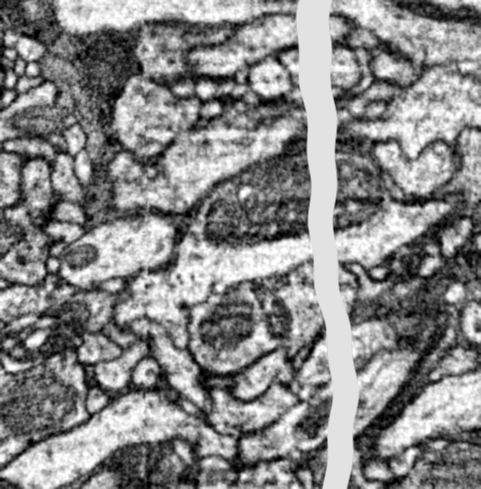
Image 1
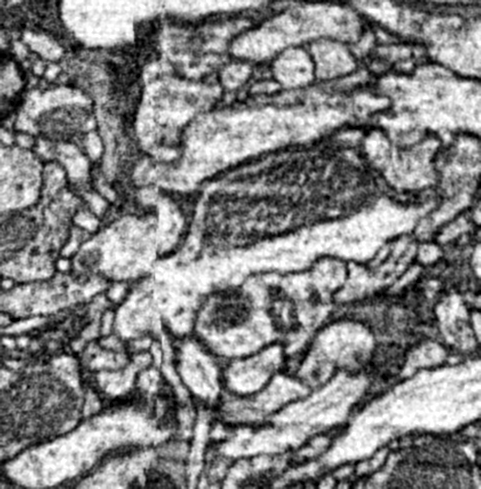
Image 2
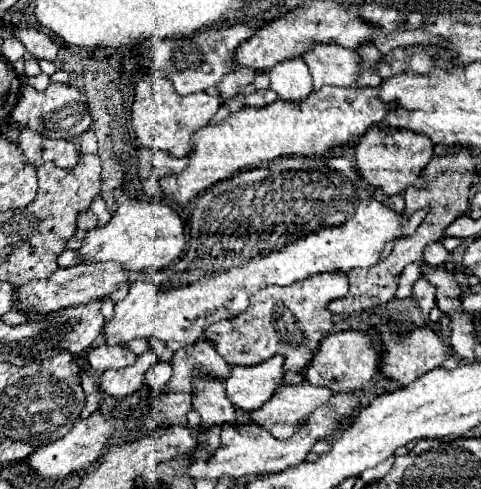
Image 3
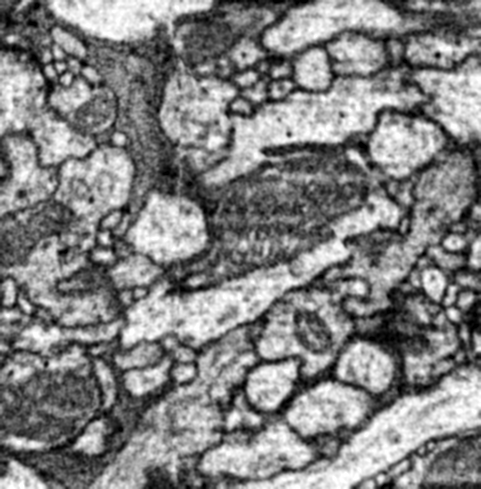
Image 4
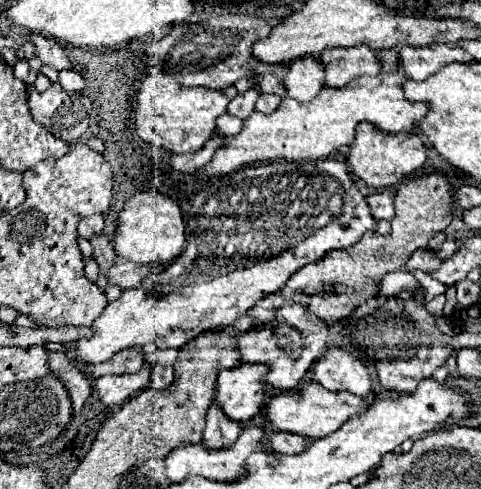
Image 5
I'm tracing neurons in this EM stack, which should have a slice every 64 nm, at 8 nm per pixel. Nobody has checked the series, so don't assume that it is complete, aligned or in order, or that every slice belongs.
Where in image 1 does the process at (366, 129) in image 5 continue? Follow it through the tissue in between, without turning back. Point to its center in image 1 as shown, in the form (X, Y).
(433, 169)

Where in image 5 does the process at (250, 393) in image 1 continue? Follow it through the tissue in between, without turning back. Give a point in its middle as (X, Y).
(240, 392)

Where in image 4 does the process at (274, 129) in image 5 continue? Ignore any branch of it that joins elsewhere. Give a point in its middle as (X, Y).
(352, 106)

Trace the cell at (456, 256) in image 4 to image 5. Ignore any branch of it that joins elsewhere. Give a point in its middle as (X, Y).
(426, 262)

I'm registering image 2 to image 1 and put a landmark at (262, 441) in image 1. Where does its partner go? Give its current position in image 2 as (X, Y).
(263, 431)

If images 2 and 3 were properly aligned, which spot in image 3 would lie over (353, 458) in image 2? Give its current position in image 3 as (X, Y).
(363, 464)

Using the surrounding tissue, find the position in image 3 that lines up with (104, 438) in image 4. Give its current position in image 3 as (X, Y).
(81, 442)

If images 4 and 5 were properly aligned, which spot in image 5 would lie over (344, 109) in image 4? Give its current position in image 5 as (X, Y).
(328, 121)

